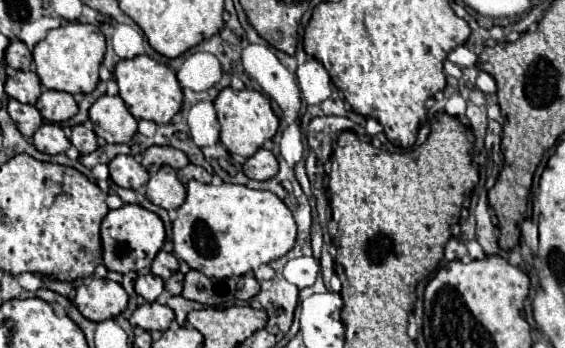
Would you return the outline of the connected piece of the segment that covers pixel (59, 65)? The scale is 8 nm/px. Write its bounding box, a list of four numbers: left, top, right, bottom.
[32,24,106,94]

